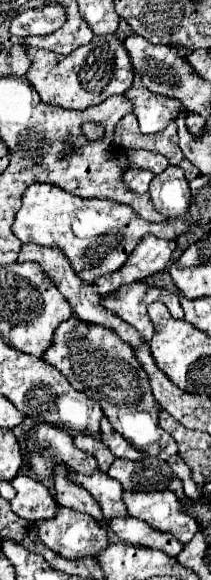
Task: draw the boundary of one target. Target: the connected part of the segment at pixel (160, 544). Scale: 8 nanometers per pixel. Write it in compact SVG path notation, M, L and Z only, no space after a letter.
M136 517L114 519L110 523L110 527L128 545L144 545L144 547L160 549L160 551L164 551L168 555L174 555L174 557L184 547L184 545L180 545L180 541L174 535L164 533L164 531L156 531L154 527L150 527L148 523L144 523L142 519L136 519Z

